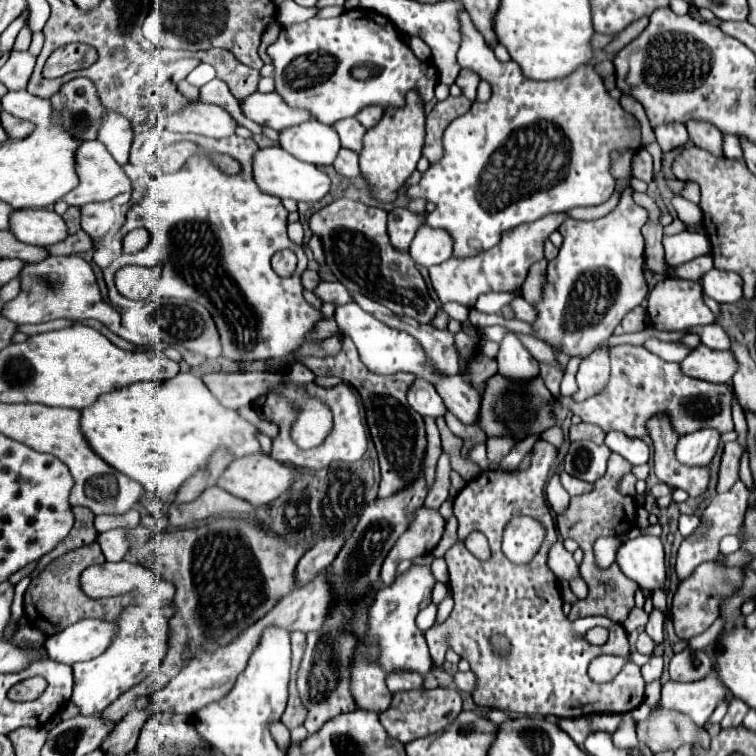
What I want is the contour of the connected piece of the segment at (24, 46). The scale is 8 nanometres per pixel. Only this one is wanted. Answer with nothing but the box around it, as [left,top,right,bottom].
[15,21,31,51]

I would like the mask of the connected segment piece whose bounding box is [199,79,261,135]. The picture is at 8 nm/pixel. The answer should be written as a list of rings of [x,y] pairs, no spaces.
[[[213,79],[209,81],[207,85],[201,87],[201,97],[199,101],[203,103],[213,103],[213,105],[219,105],[223,107],[231,117],[235,117],[235,121],[243,127],[247,127],[251,133],[257,133],[261,135],[261,125],[255,125],[251,119],[247,119],[239,107],[239,101],[231,95],[231,91],[227,89],[227,85],[221,81],[221,79]]]

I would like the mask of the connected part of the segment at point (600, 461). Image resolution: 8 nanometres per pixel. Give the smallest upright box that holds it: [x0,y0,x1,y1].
[565,441,611,483]

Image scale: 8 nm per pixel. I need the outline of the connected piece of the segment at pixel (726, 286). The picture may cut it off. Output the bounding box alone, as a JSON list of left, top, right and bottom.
[701,269,743,303]

